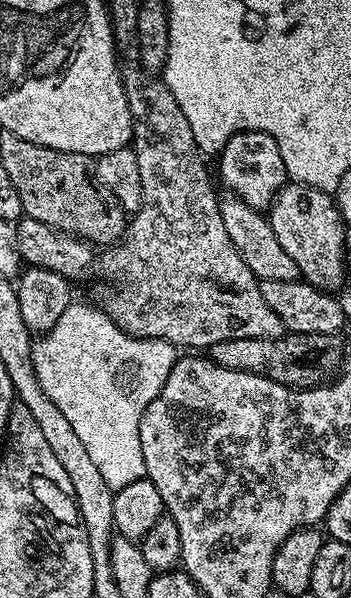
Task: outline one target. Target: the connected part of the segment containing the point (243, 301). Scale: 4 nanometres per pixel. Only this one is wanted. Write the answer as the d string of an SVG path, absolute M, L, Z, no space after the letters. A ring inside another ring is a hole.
M139 66L123 69L122 79L124 81L124 93L128 99L130 114L132 115L132 144L138 158L138 175L142 178L142 206L131 217L119 243L111 250L105 251L108 253L101 260L99 257L98 272L100 268L100 276L104 279L104 285L100 288L98 307L124 332L151 340L168 340L180 350L192 350L192 318L194 318L194 326L208 326L204 332L224 334L222 338L218 338L218 342L226 342L234 338L278 338L285 335L286 329L278 318L278 314L274 314L274 310L270 310L270 306L266 306L266 298L262 298L260 281L252 273L250 266L246 266L246 262L242 262L242 254L238 254L238 250L234 250L234 242L230 242L230 234L226 234L226 225L222 223L222 214L219 212L218 218L214 218L212 214L200 212L192 204L192 147L196 143L194 142L194 130L190 130L190 122L186 122L186 114L182 114L182 106L178 106L178 98L174 98L174 94L166 87L163 79L145 72Z

